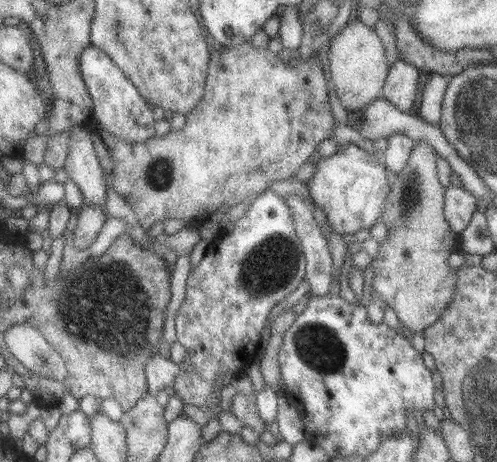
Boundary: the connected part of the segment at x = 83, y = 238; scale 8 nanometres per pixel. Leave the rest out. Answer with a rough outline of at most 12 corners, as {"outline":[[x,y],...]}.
{"outline":[[100,205],[82,206],[74,248],[88,249],[107,219]]}

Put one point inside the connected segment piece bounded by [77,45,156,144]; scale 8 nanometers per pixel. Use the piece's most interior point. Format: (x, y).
(118, 107)

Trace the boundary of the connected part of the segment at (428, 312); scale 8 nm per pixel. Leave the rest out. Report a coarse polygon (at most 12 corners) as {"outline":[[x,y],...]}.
{"outline":[[436,152],[391,176],[372,288],[411,335],[455,300]]}

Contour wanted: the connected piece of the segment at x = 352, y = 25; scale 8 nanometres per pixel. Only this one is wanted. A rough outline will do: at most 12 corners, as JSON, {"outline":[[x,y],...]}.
{"outline":[[352,17],[331,38],[336,96],[351,117],[390,66],[378,29]]}

